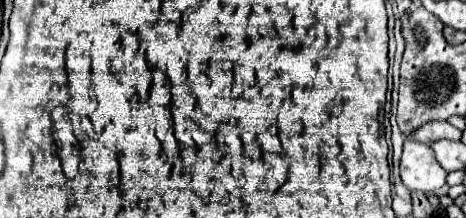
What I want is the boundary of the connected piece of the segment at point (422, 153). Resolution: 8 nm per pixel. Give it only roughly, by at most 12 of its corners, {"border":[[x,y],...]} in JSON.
{"border":[[405,140],[401,180],[435,192],[447,172],[427,144]]}

